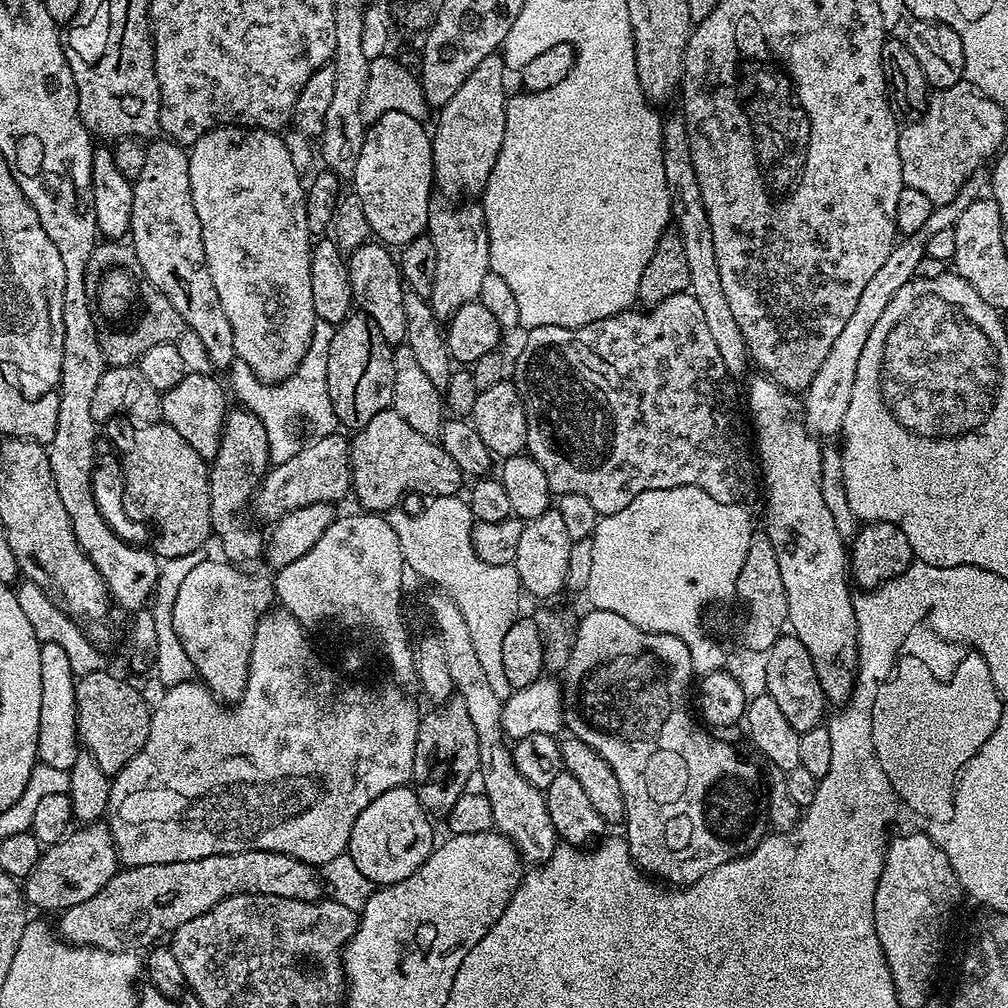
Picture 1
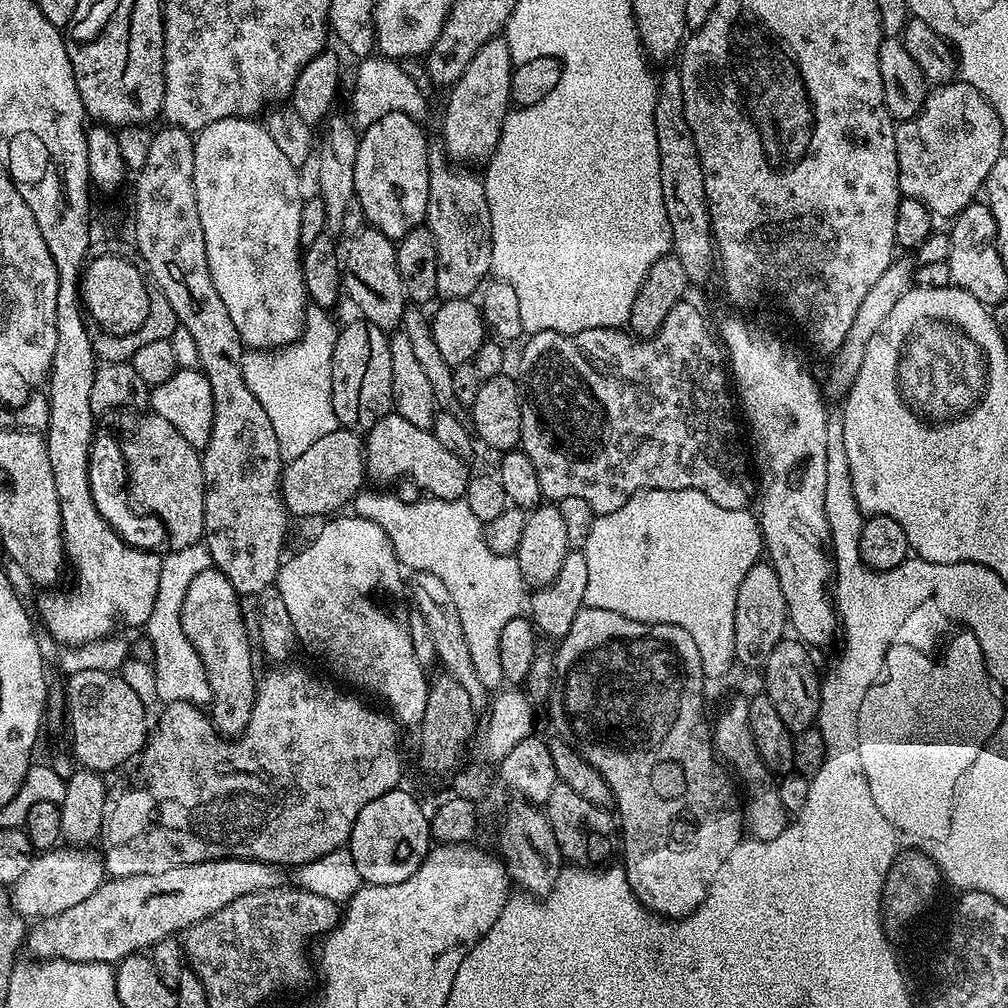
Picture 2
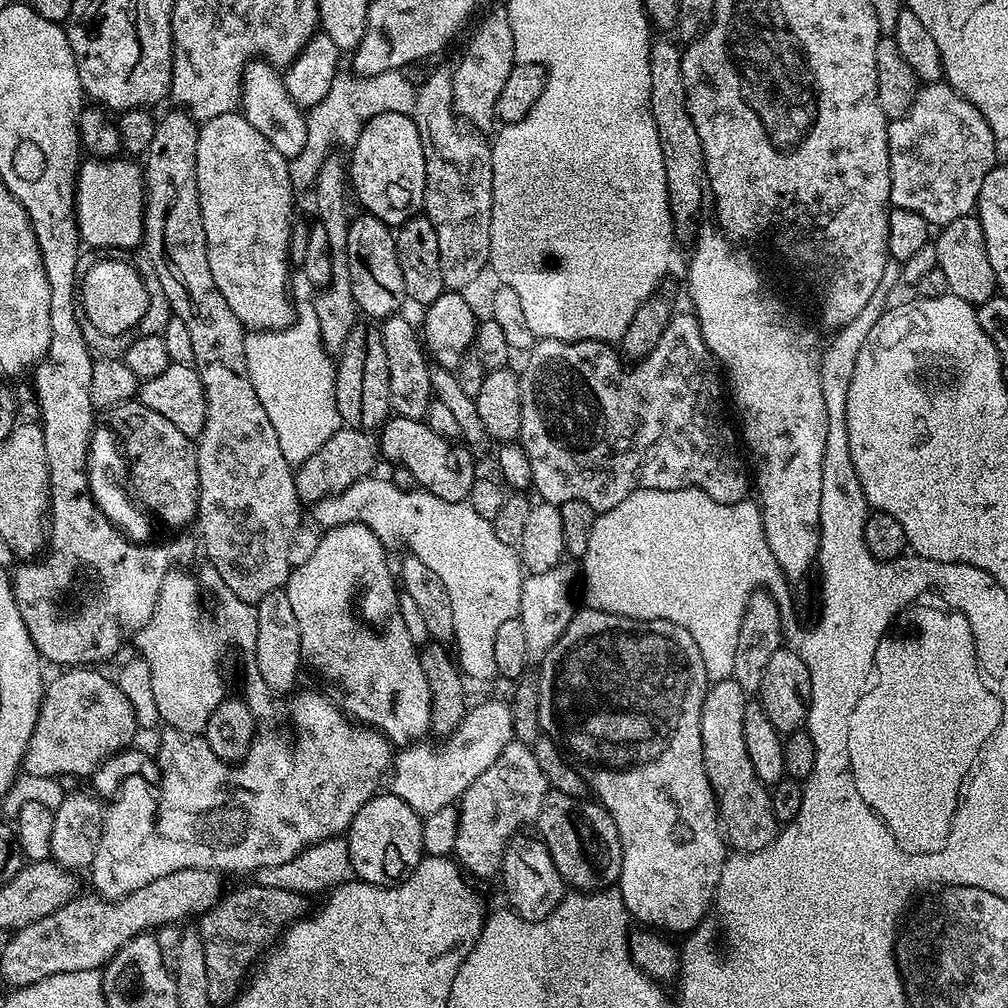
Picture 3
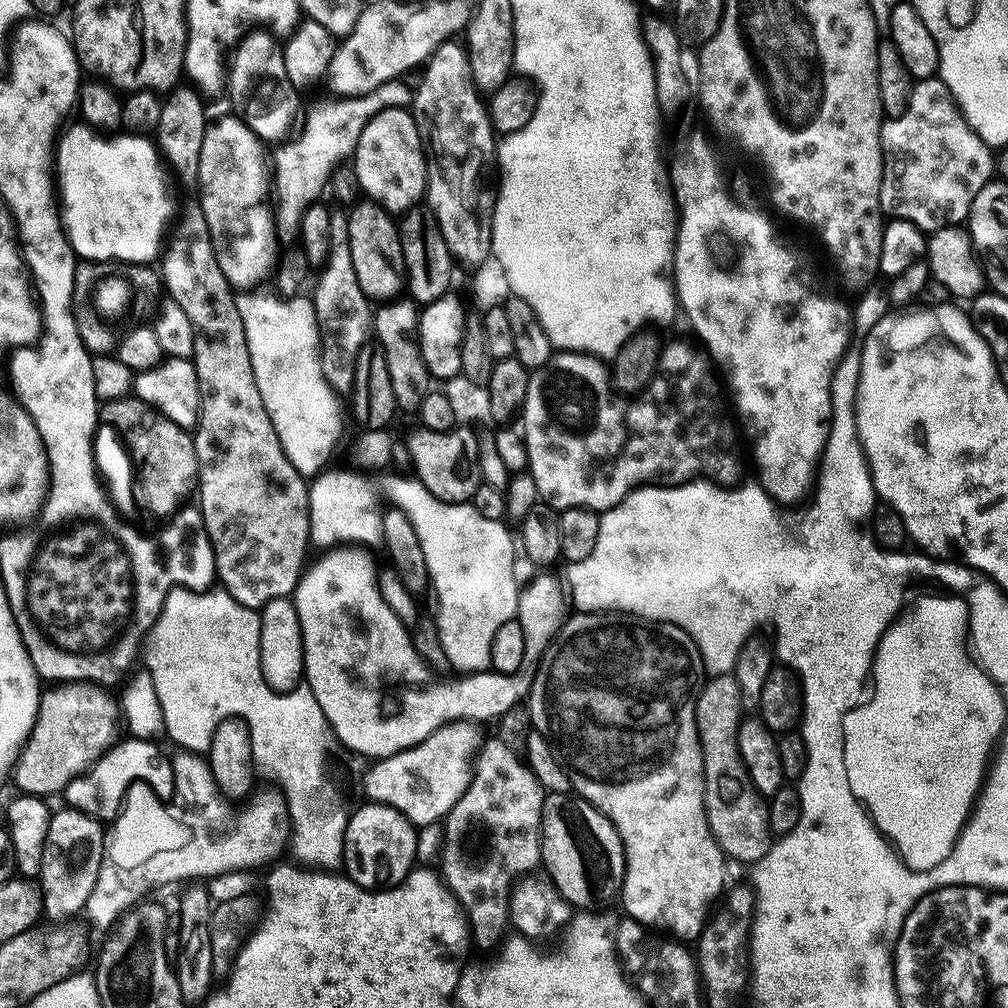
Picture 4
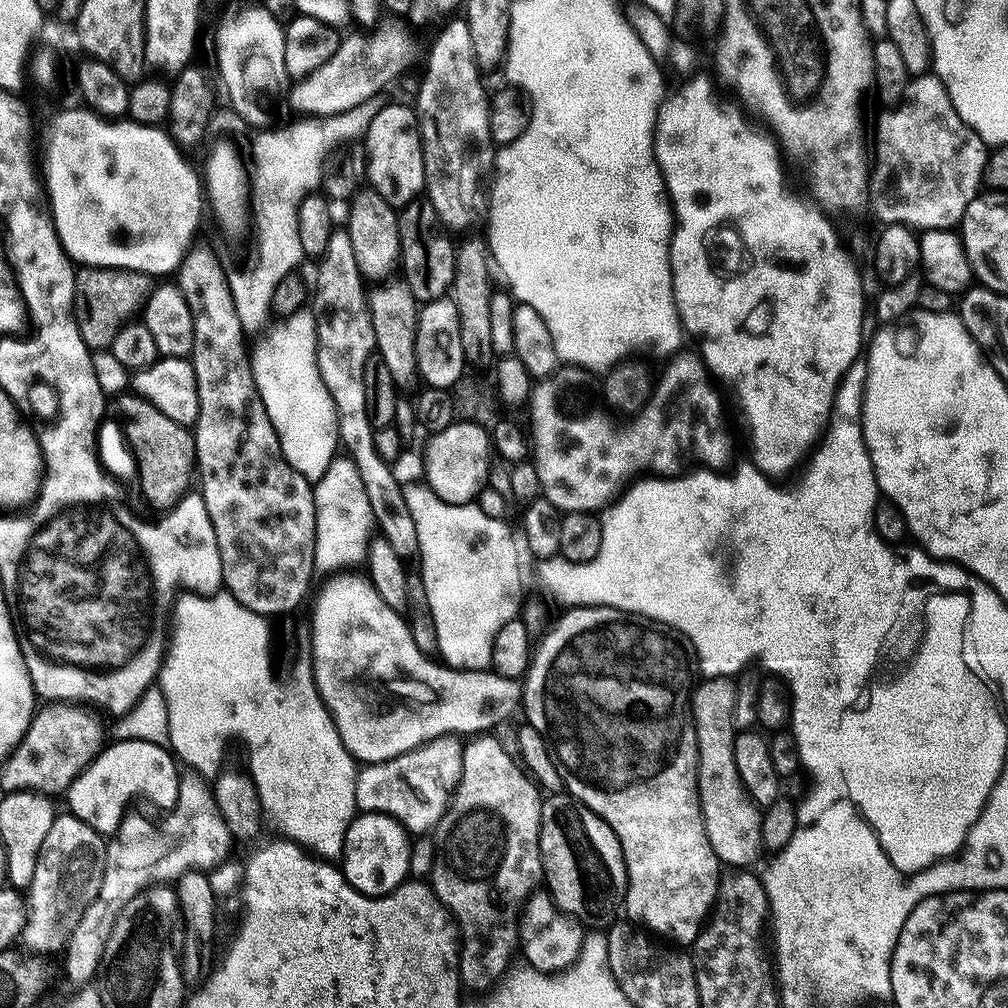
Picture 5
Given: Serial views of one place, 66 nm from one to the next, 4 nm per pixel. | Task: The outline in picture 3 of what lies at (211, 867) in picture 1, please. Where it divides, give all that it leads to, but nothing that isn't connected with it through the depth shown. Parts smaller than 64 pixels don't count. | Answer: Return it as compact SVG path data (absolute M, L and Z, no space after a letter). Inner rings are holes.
M191 868L164 875L118 901L109 901L96 894L75 896L52 914L17 929L11 935L13 937L2 948L2 978L10 987L17 988L37 984L54 974L77 973L78 970L99 971L134 937L167 924L181 923L180 920L188 916L195 917L209 912L222 898L220 880L221 877L215 872Z

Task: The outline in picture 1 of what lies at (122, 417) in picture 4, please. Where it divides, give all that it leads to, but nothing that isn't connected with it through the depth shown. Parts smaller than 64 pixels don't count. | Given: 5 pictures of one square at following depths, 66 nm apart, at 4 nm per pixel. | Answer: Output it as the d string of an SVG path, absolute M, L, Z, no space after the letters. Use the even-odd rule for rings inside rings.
M112 422L106 429L116 443L114 452L120 459L124 475L126 514L149 526L154 533L154 552L157 557L168 562L180 562L185 558L195 557L198 549L208 544L208 535L212 532L212 524L214 525L212 495L208 481L209 461L203 460L198 450L193 450L190 442L186 442L186 438L182 438L182 434L174 430L174 426L163 422L125 423L116 425L116 422Z

